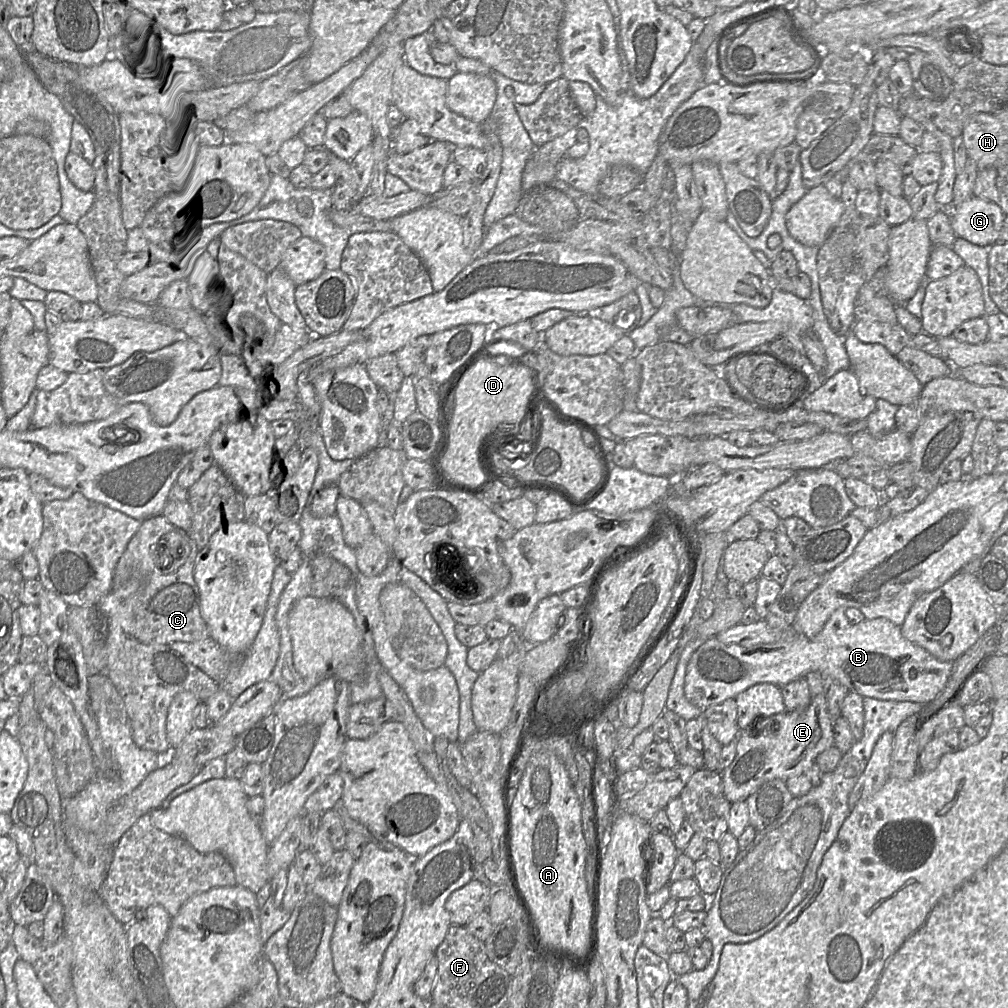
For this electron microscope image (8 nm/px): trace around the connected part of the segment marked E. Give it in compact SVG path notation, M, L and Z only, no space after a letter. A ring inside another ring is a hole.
M826 690L812 697L802 711L770 717L759 733L739 730L736 756L732 763L720 771L724 795L730 803L746 800L761 784L772 779L786 781L807 770L817 756L834 746L833 721L827 707Z

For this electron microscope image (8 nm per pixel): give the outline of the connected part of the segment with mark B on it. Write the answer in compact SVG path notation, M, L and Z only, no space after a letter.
M845 608L835 610L826 621L823 629L814 638L796 635L774 643L761 643L751 646L727 645L716 637L703 642L692 654L686 669L684 691L687 699L704 710L710 705L719 704L728 698L759 683L783 686L793 680L805 677L808 672L817 671L827 680L838 681L849 692L862 697L880 700L911 701L926 704L933 700L944 688L952 669L952 662L941 661L922 647L907 640L899 626L885 618L864 620L853 625L845 615Z

